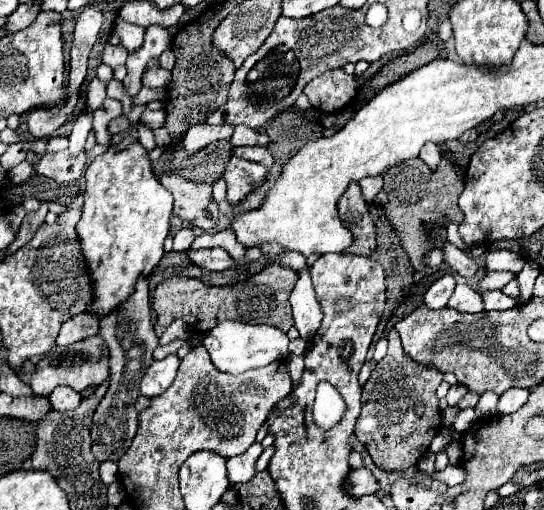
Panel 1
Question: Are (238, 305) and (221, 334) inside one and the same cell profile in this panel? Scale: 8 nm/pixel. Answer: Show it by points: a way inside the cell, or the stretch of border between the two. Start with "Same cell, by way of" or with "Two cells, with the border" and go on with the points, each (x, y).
Two cells, with the border (203, 336), (209, 330), (215, 328), (217, 324), (227, 320), (254, 325), (271, 325), (287, 333)

